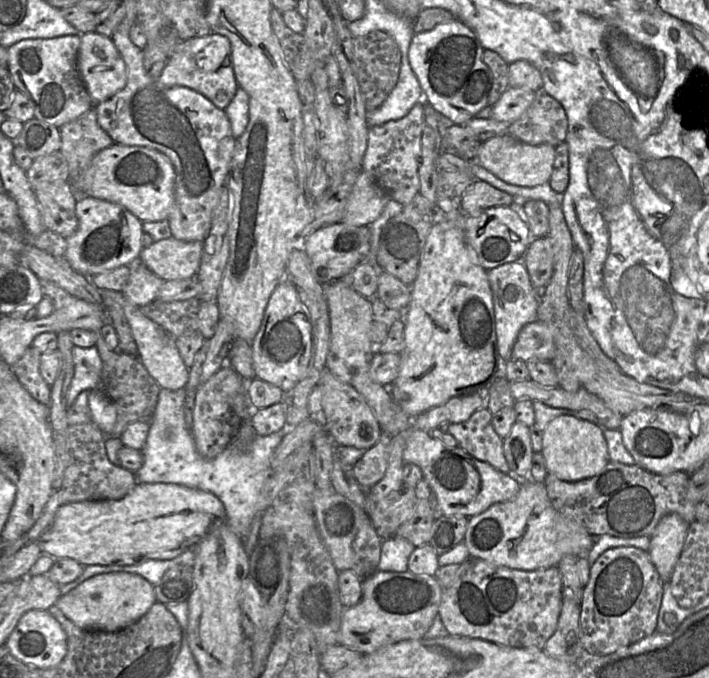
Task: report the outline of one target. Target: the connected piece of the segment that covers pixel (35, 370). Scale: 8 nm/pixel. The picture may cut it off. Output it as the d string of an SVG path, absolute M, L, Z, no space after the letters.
M31 346L11 368L19 382L35 400L49 405L51 386L46 383L40 373L41 354Z

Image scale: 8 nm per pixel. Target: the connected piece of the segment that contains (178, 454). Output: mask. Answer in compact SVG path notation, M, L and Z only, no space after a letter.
M161 389L157 407L150 418L150 430L141 449L143 465L136 471L139 483L171 483L205 490L216 495L224 504L224 523L242 540L250 530L253 519L259 515L259 494L271 475L274 452L290 428L267 436L256 435L247 447L234 445L233 441L217 457L204 458L196 449L194 438L184 416L186 392L184 389Z

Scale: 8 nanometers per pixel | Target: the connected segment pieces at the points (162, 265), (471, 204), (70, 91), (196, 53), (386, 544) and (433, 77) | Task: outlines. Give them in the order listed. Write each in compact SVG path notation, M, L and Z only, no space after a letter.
M171 236L143 248L141 261L164 281L195 276L202 256L202 242L182 241Z
M473 179L461 196L460 206L465 213L476 214L489 207L509 207L513 202L510 194L483 180Z
M79 35L49 39L24 39L9 47L8 69L17 91L26 94L35 104L34 118L58 128L71 122L93 107L77 67Z
M210 33L183 41L168 58L158 81L167 88L190 88L224 110L239 87L232 66L230 40L223 35Z
M397 535L383 539L378 570L408 571L408 559L414 549L415 546L411 542Z
M458 19L439 23L412 37L408 59L424 99L454 124L464 125L488 104L493 76L483 61L483 52L476 33Z

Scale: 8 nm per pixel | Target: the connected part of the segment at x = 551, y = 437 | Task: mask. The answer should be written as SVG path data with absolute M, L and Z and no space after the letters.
M560 415L549 422L543 430L543 445L540 452L545 459L547 471L569 482L595 476L610 461L601 426L570 415Z

